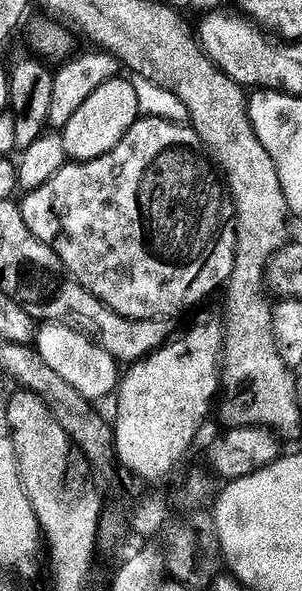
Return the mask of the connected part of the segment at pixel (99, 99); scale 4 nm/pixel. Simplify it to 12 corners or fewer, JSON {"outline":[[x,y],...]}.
{"outline":[[132,79],[103,82],[60,133],[66,157],[111,154],[141,116]]}

